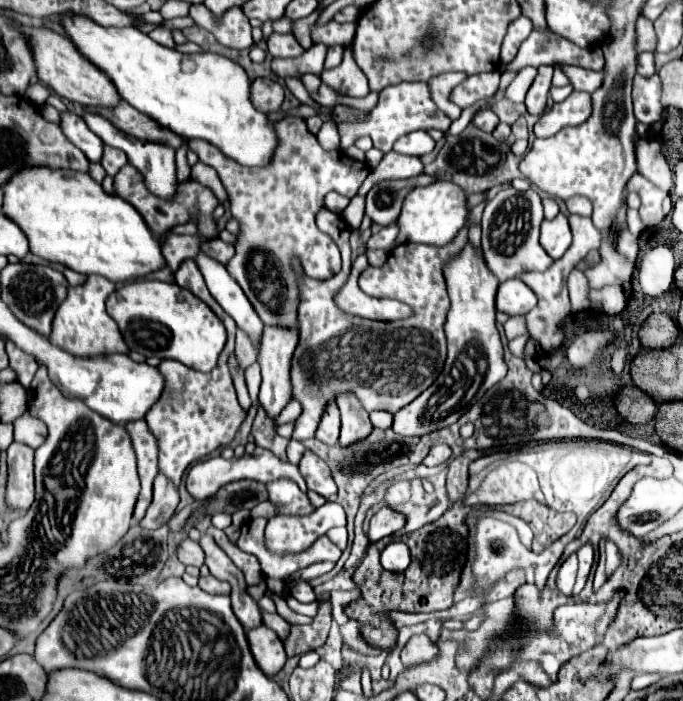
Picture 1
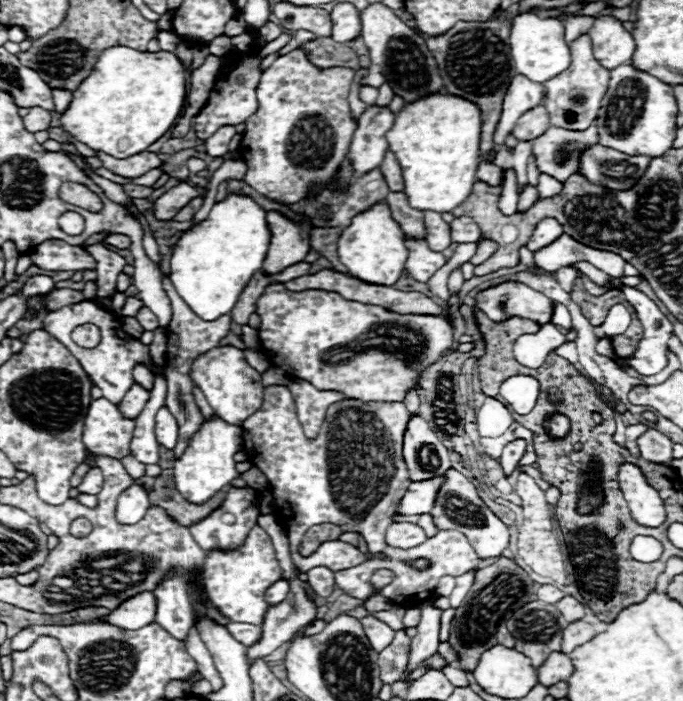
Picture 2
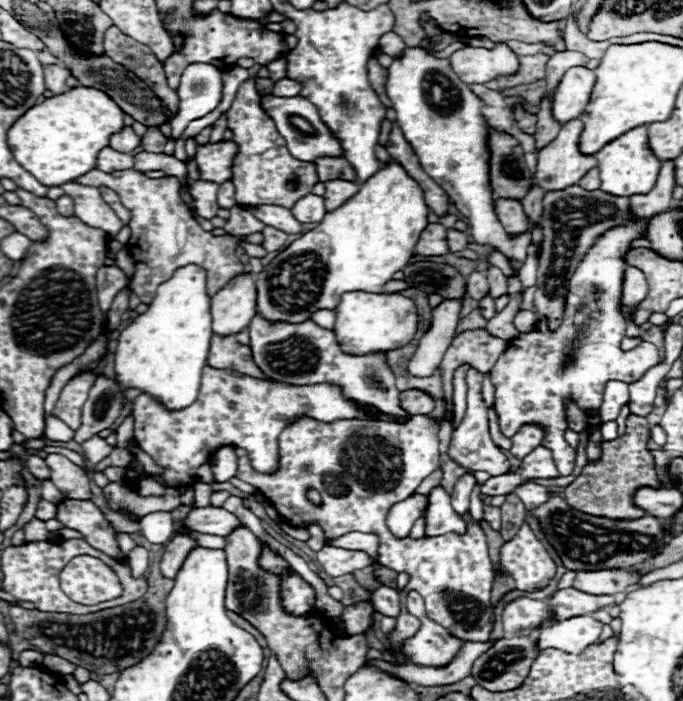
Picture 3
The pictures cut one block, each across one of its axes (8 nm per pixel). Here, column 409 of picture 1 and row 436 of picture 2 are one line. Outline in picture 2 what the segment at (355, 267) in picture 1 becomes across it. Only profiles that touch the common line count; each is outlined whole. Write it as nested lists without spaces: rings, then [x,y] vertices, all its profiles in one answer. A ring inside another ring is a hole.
[[[296,378],[288,384],[288,388],[294,396],[298,420],[304,428],[304,434],[308,434],[310,438],[316,438],[320,432],[320,426],[324,422],[328,406],[338,400],[344,400],[344,396],[338,392],[324,392],[324,390],[320,392],[310,382],[296,380]]]

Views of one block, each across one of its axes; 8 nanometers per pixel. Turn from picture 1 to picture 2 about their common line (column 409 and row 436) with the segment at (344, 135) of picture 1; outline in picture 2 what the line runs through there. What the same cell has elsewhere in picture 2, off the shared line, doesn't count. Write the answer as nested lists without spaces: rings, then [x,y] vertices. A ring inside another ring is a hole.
[[[106,398],[92,400],[82,432],[86,452],[122,460],[130,454],[134,426],[134,420],[124,418],[118,406]]]

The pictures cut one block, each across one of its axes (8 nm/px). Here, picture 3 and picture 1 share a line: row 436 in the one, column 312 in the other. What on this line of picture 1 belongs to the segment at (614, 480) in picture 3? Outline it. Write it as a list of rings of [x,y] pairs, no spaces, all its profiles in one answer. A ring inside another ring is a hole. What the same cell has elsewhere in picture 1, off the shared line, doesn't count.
[[[320,600],[318,614],[312,618],[310,624],[306,624],[306,626],[290,624],[290,634],[288,634],[288,638],[282,640],[288,658],[320,648],[328,638],[330,624],[332,624],[330,600]]]

